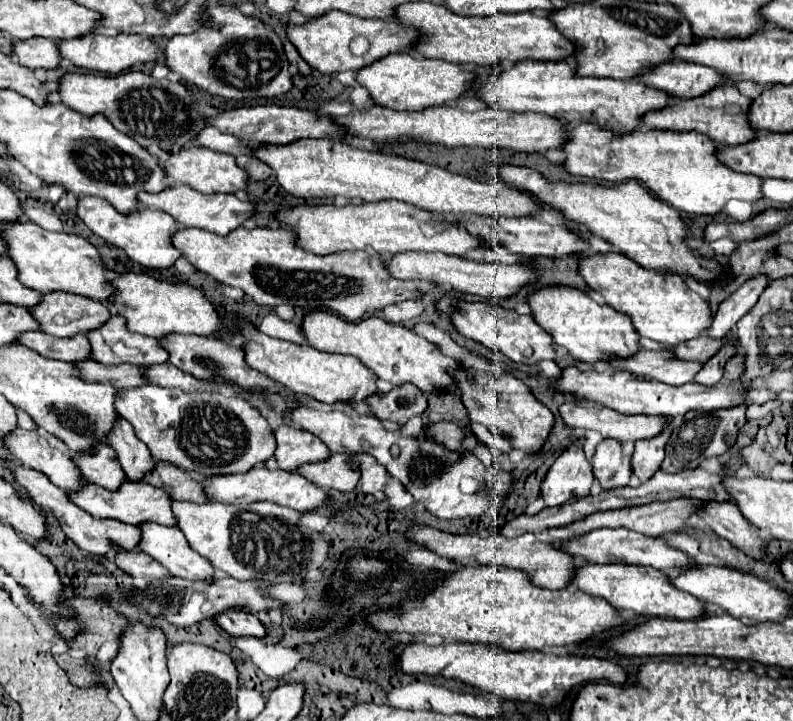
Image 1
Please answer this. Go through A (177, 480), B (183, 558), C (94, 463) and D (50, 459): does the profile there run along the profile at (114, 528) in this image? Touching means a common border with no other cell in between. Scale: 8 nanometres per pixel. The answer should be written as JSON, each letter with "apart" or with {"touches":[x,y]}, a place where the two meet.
{"A":"apart","B":{"touches":[139,536]},"C":"apart","D":{"touches":[40,472]}}

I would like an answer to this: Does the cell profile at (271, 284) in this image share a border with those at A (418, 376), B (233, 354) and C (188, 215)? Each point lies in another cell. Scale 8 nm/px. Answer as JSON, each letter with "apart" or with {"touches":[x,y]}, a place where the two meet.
{"A":{"touches":[329,310]},"B":"apart","C":{"touches":[209,231]}}

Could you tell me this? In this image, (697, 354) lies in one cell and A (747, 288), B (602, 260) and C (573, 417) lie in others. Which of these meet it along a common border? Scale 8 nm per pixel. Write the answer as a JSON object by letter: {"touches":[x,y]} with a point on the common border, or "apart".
{"A":{"touches":[712,337]},"B":{"touches":[684,341]},"C":"apart"}

